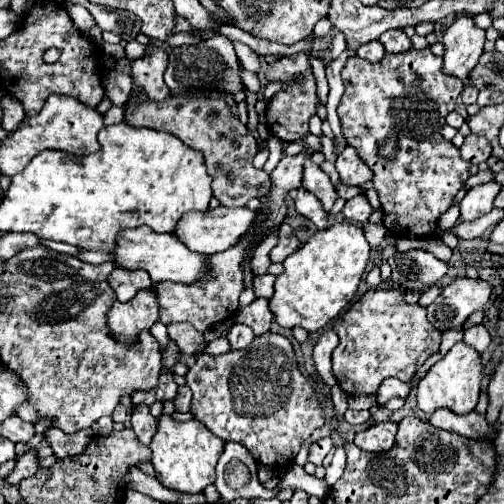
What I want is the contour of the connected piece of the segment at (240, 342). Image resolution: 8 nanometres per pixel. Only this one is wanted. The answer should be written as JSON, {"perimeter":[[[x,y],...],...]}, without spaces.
{"perimeter":[[[233,324],[229,334],[227,334],[227,340],[231,342],[231,348],[237,350],[237,348],[245,348],[249,346],[249,342],[255,338],[253,330],[249,330],[249,326],[243,326],[243,324]]]}

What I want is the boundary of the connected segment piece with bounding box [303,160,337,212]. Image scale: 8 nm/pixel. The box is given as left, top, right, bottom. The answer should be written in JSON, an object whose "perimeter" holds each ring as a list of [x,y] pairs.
{"perimeter":[[[311,160],[305,162],[303,188],[309,190],[311,194],[315,194],[315,196],[321,200],[325,212],[331,212],[331,208],[333,208],[333,204],[335,204],[335,200],[337,200],[337,190],[335,190],[335,186],[333,186],[331,178],[329,178],[317,164],[313,164]]]}

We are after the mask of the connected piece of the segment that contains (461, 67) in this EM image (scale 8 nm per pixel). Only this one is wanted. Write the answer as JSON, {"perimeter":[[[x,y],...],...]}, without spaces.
{"perimeter":[[[471,14],[459,16],[445,32],[443,44],[443,70],[447,74],[453,74],[467,84],[467,74],[477,64],[485,42],[485,30],[475,26],[475,20]]]}

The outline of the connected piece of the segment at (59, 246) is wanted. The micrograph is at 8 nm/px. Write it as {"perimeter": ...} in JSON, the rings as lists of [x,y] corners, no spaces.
{"perimeter":[[[42,240],[42,245],[59,253],[68,254],[75,257],[78,257],[79,255],[79,248],[67,243]]]}

